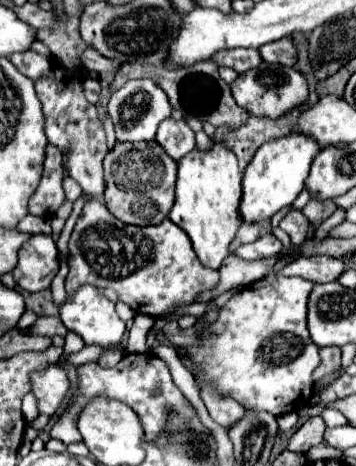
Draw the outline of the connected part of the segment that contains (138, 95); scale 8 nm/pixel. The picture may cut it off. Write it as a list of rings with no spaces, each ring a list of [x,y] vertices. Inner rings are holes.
[[[150,79],[128,81],[122,89],[114,91],[108,101],[108,113],[114,121],[116,141],[152,141],[160,121],[164,121],[170,111],[172,107],[168,103],[168,97]]]

